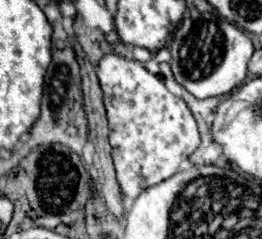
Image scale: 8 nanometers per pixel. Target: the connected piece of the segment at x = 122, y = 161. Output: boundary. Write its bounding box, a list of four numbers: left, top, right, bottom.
[96,52,200,198]

